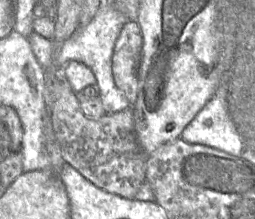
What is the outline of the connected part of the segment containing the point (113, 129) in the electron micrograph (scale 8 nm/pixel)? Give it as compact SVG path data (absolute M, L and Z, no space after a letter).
M68 90L51 106L49 117L66 163L96 187L126 199L135 199L146 181L149 154L138 142L133 105L125 110L92 119L82 112L76 92Z

